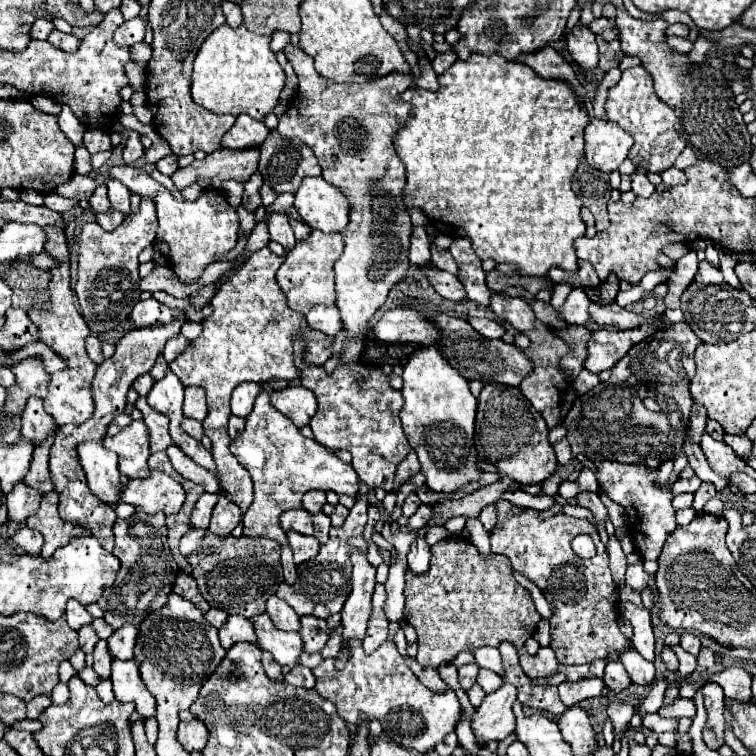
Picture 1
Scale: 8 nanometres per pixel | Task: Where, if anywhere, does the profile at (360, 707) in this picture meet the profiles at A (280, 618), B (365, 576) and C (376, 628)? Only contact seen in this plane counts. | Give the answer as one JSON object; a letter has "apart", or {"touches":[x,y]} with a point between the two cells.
{"A":"apart","B":{"touches":[349,640]},"C":{"touches":[374,649]}}

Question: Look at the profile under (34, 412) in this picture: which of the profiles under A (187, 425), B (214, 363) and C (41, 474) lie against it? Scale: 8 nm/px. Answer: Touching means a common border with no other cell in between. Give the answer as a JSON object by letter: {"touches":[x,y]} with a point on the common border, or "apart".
{"A":"apart","B":"apart","C":{"touches":[45,438]}}

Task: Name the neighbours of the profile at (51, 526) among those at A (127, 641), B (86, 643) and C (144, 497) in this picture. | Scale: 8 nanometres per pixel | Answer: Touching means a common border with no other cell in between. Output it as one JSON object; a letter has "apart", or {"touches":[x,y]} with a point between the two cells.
{"A":"apart","B":"apart","C":"apart"}

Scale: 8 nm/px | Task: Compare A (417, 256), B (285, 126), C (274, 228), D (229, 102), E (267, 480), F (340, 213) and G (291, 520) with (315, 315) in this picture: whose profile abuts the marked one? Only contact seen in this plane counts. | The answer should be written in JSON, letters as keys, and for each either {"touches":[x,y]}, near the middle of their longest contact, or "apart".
{"A":"apart","B":{"touches":[339,315]},"C":"apart","D":"apart","E":"apart","F":"apart","G":"apart"}

